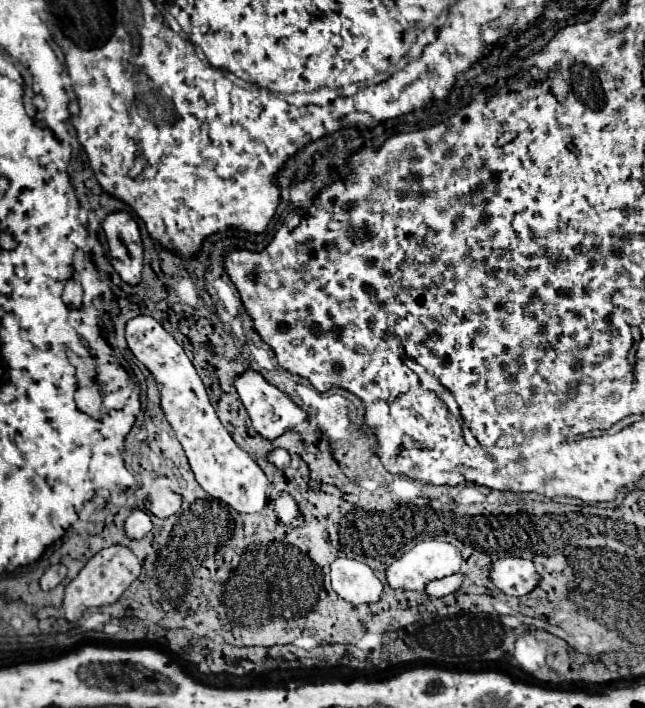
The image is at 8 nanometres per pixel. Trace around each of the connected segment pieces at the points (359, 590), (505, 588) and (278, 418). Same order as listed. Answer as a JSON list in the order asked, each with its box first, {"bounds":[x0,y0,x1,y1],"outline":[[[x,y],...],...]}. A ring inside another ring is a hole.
[{"bounds":[330,558,383,604],"outline":[[[337,558],[331,565],[330,579],[335,594],[349,604],[375,604],[383,598],[383,584],[363,562]]]},{"bounds":[489,556,541,596],"outline":[[[501,556],[491,562],[489,580],[507,596],[525,596],[541,580],[535,564],[521,556]]]},{"bounds":[235,370,305,438],"outline":[[[247,370],[245,374],[237,376],[235,380],[235,386],[237,386],[237,394],[241,398],[241,402],[245,404],[247,412],[249,412],[249,418],[255,426],[255,430],[265,436],[265,438],[277,438],[281,436],[285,430],[303,430],[303,422],[305,422],[305,412],[299,410],[287,394],[283,394],[281,390],[277,390],[275,386],[267,384],[263,380],[261,374],[257,374],[255,370]]]}]

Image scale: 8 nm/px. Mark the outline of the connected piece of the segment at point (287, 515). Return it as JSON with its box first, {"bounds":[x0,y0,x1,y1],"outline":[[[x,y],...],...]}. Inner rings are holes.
{"bounds":[275,492,303,528],"outline":[[[281,492],[275,498],[275,516],[281,524],[289,526],[289,528],[299,528],[303,526],[303,514],[299,504],[295,502],[295,498],[289,492]]]}

